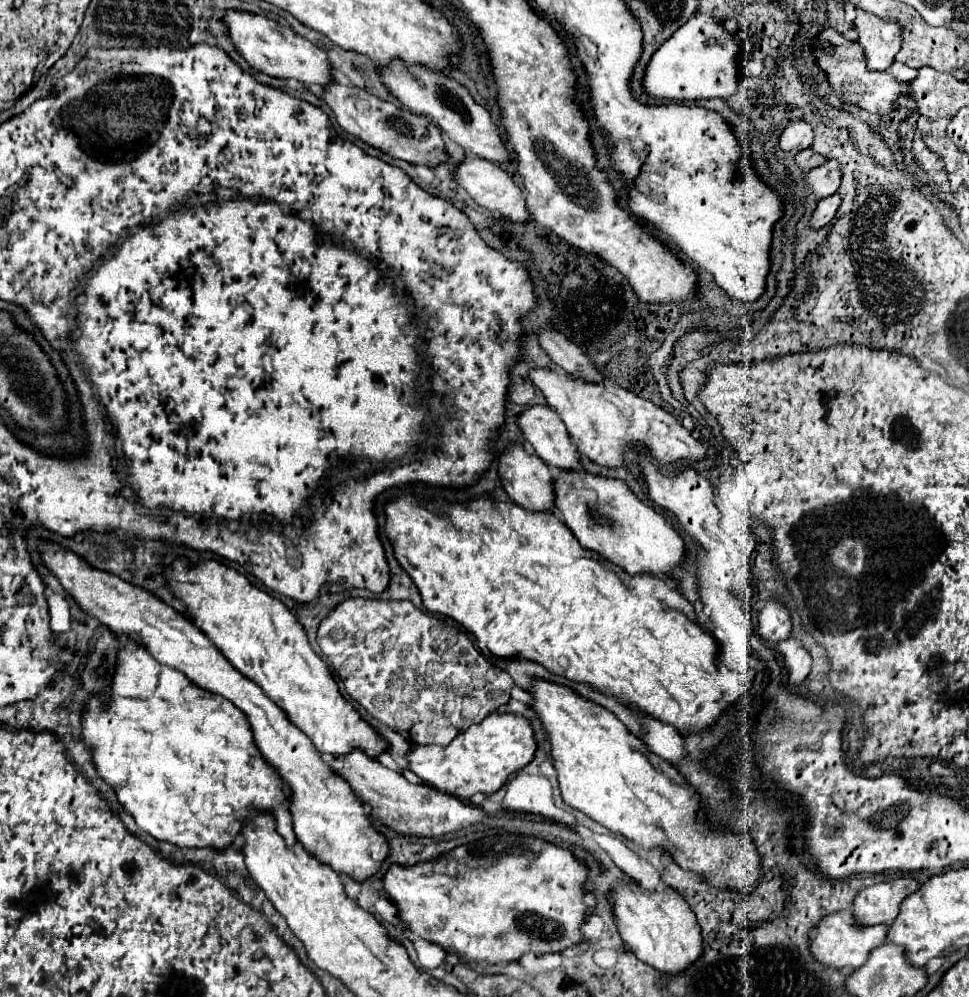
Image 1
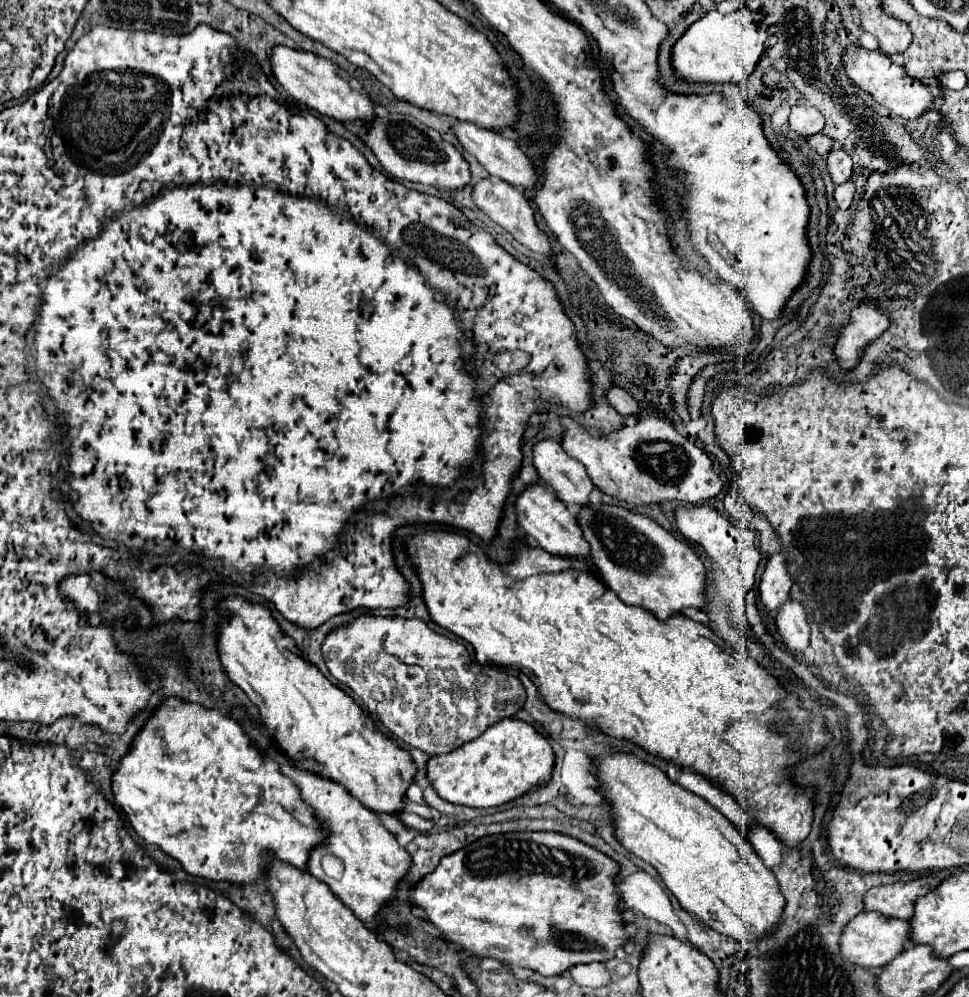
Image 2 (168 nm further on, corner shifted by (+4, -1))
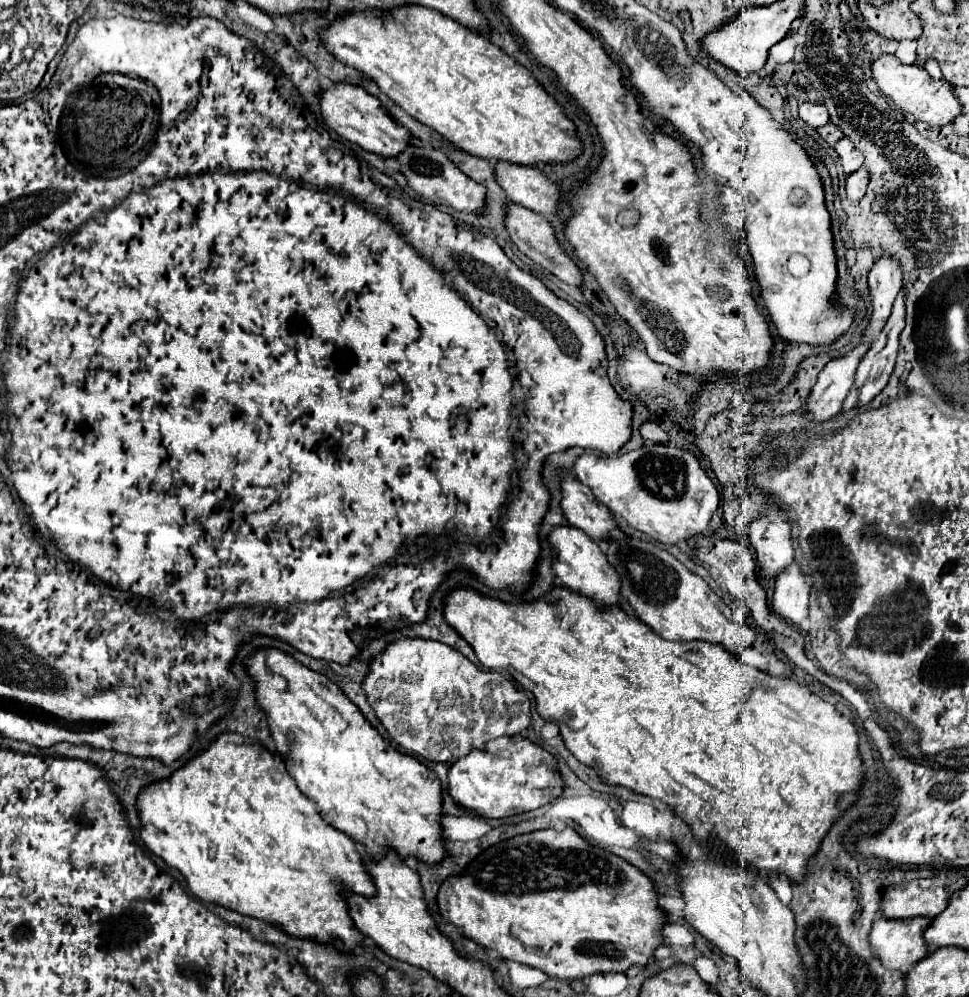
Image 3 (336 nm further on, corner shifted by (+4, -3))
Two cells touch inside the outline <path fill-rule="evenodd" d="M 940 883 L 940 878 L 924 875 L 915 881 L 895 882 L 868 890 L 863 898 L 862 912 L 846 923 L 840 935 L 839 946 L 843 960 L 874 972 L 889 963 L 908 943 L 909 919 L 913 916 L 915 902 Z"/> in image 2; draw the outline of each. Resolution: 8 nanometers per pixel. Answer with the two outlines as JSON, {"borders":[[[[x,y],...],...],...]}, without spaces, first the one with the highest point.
{"borders":[[[[925,875],[915,881],[895,882],[889,885],[872,887],[863,898],[863,910],[878,912],[888,918],[909,921],[918,898],[923,898],[929,891],[935,889],[941,879]]],[[[862,910],[846,923],[843,934],[840,935],[840,954],[847,963],[876,972],[904,950],[908,943],[908,929],[909,921]]]]}

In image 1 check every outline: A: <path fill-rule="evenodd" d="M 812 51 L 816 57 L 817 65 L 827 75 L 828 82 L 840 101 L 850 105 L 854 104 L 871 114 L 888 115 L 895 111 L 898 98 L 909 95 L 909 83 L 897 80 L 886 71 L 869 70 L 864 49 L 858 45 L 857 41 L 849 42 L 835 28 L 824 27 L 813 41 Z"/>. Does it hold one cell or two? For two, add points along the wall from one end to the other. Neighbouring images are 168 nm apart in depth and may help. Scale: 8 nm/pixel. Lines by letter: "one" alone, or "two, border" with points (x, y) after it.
A: one

